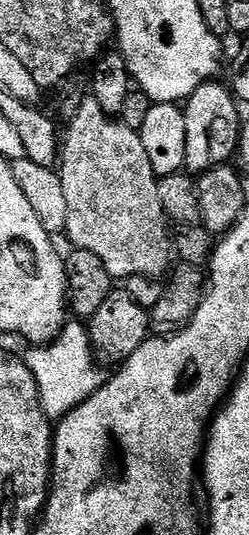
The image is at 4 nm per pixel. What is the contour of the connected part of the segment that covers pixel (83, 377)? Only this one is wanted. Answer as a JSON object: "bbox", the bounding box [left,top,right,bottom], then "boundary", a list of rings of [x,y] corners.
{"bbox":[27,323,103,421],"boundary":[[[66,323],[57,339],[49,344],[30,347],[28,350],[30,352],[29,356],[27,355],[27,363],[39,386],[41,408],[50,421],[60,421],[70,410],[79,408],[84,400],[91,398],[91,394],[100,390],[103,375],[101,376],[96,362],[93,361],[95,353],[93,345],[89,343],[89,333],[84,323]]]}

